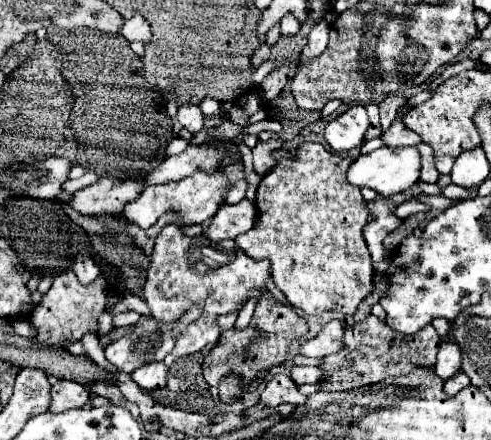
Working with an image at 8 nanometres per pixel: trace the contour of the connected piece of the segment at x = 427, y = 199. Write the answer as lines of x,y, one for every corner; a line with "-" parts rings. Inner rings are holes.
423,194
419,197
412,197
411,199
415,199
418,201
421,201
423,203
426,203
428,205
431,205
432,207
435,207
436,209
439,209
440,211
443,211
447,209
447,207
450,207
451,205
455,204
459,200
452,200
449,198
446,198
442,195
439,196
430,196

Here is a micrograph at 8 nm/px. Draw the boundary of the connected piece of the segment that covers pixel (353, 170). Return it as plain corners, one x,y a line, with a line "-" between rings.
379,147
369,155
359,155
347,169
347,181
357,187
369,187
381,197
393,197
407,191
419,179
421,159
415,147

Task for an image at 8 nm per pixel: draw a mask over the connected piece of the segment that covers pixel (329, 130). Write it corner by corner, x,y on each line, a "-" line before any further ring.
353,105
345,113
331,119
325,127
325,139
337,153
347,153
363,143
363,135
369,127
367,111
363,105

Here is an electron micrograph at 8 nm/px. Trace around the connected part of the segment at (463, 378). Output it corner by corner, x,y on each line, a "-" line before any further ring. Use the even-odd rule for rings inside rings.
459,371
459,373
455,373
451,379
445,381
443,391
445,391
447,395
455,395
455,393
459,393
463,387
467,387
467,385
469,385
469,377
467,377
463,371

